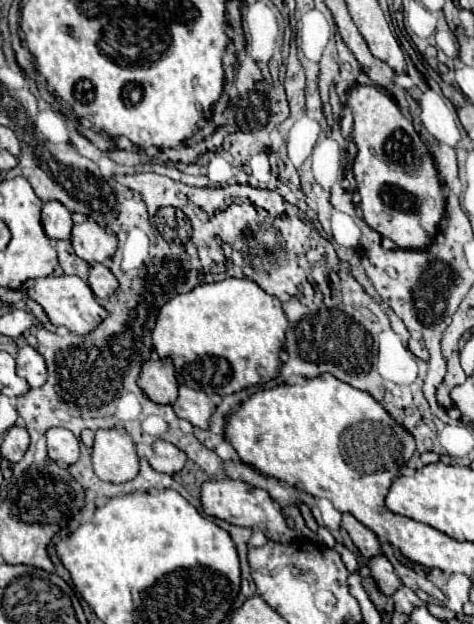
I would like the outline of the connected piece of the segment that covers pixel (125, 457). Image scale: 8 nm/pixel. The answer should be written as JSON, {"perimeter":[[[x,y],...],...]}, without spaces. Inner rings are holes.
{"perimeter":[[[98,429],[92,451],[94,473],[102,481],[126,483],[138,475],[138,455],[126,429]]]}

